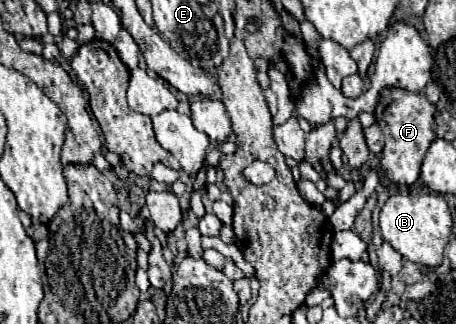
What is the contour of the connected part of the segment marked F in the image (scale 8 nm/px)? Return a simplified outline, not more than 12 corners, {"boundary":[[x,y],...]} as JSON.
{"boundary":[[382,89],[374,117],[382,169],[412,185],[436,107],[424,93]]}

